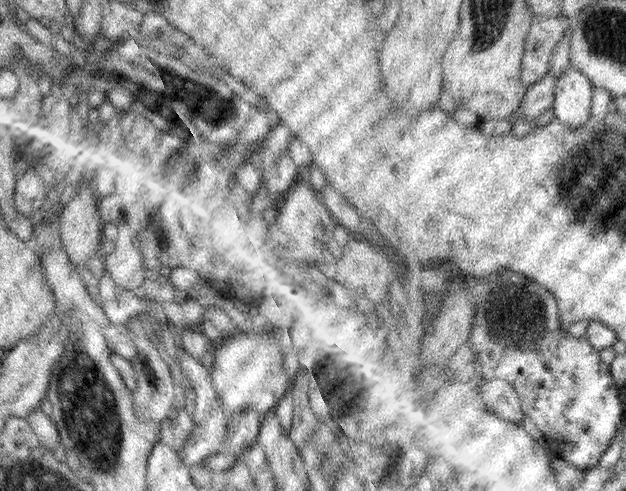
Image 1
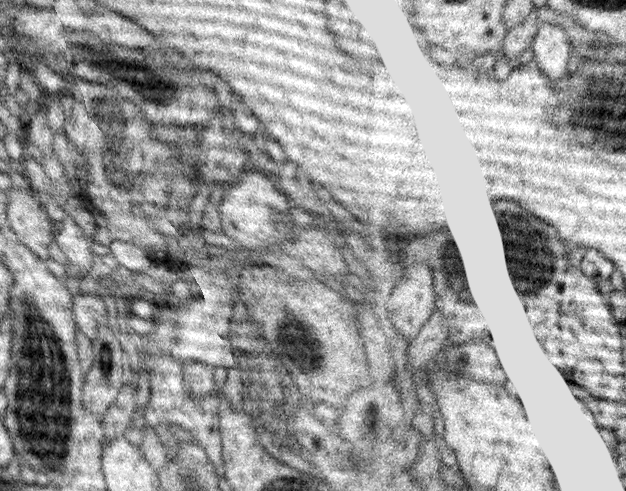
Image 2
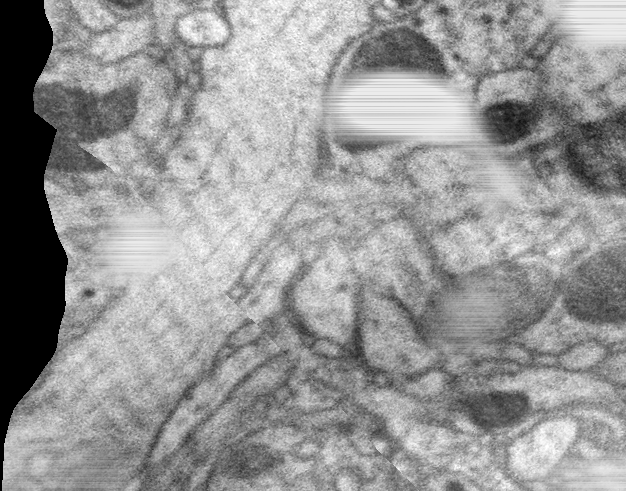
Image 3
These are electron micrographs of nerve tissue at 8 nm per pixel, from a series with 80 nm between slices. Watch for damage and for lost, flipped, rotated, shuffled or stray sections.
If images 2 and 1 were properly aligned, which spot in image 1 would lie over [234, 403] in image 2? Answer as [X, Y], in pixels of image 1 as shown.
[285, 442]

